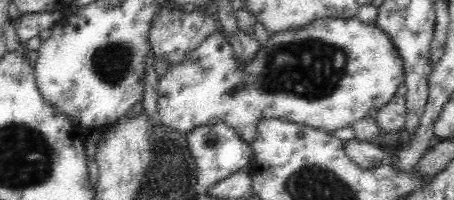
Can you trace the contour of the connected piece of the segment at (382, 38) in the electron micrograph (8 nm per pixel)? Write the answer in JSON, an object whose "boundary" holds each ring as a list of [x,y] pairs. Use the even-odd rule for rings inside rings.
{"boundary":[[[356,17],[351,19],[339,19],[339,18],[325,18],[316,20],[312,22],[312,25],[306,26],[306,28],[300,28],[300,30],[288,30],[288,32],[282,32],[282,34],[276,34],[276,36],[271,36],[268,40],[268,44],[264,48],[259,48],[259,52],[256,54],[254,60],[246,66],[246,68],[241,68],[239,62],[235,60],[235,55],[233,54],[231,45],[225,42],[224,38],[220,36],[216,31],[210,38],[206,38],[200,46],[196,47],[196,50],[190,52],[189,56],[182,62],[182,64],[176,64],[169,68],[168,72],[163,77],[159,78],[158,87],[158,107],[159,118],[158,122],[162,125],[172,129],[174,133],[188,133],[196,126],[206,126],[208,124],[216,124],[223,120],[227,122],[232,128],[236,129],[239,137],[250,143],[256,136],[256,124],[258,120],[262,118],[279,118],[280,120],[295,122],[296,124],[311,126],[315,129],[323,130],[327,133],[332,133],[338,128],[346,128],[352,126],[355,122],[359,120],[366,119],[368,112],[372,109],[380,109],[384,106],[388,106],[390,102],[396,97],[398,88],[405,83],[405,69],[404,61],[398,53],[398,49],[394,47],[394,43],[390,41],[390,38],[384,31],[378,26],[369,26],[368,24],[363,24],[360,19]]]}

